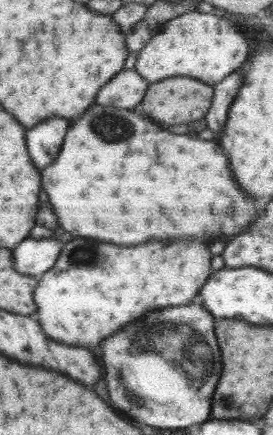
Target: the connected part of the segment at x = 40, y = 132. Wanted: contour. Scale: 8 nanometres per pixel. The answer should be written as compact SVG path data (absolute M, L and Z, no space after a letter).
M54 117L54 119L48 119L48 121L28 129L28 133L26 133L28 153L40 171L50 166L54 157L58 156L70 126L68 119Z

